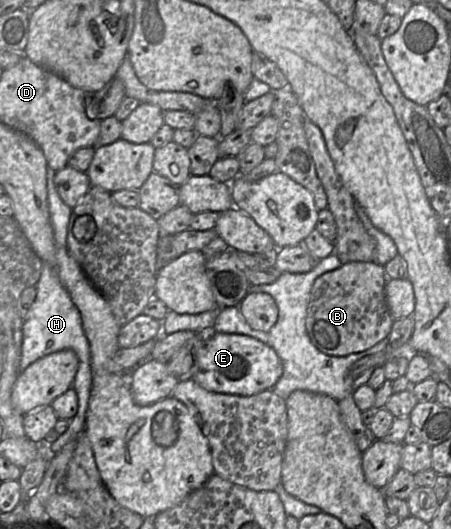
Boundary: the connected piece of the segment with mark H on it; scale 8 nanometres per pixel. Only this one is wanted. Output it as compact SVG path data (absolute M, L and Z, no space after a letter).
M43 264L40 279L36 284L36 293L35 301L23 319L19 371L25 370L42 357L64 349L72 349L79 360L78 370L71 387L78 397L78 410L70 420L67 431L50 445L51 451L56 454L69 442L77 441L81 433L85 431L86 413L92 387L91 351L83 329L81 314L72 302L68 291L61 284L55 267Z

